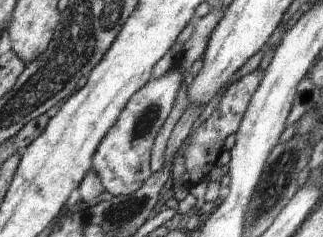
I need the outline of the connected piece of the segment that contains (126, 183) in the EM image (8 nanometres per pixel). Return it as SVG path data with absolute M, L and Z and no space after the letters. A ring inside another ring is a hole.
M178 63L162 78L151 79L146 83L129 100L116 124L98 145L91 168L99 176L106 192L126 197L134 194L151 177L151 150L162 125L172 113L174 101L183 83L182 75L183 70Z

